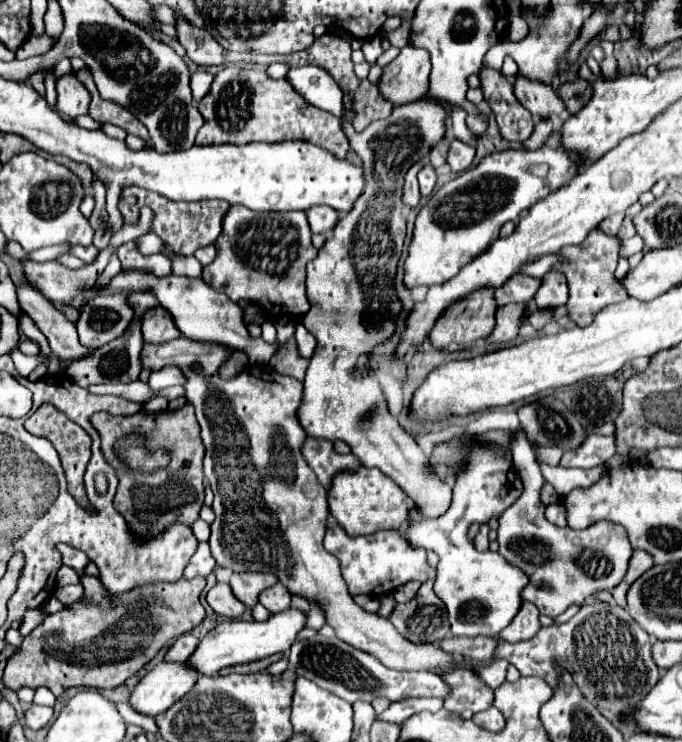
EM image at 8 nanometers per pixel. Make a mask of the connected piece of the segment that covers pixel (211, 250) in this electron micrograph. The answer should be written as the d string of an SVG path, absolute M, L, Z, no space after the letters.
M209 244L209 246L199 248L199 250L195 252L195 258L197 258L197 260L203 264L203 266L211 264L211 260L215 258L215 246L213 246L213 244Z

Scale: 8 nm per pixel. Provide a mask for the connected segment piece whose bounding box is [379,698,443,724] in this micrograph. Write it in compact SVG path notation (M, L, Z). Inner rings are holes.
M407 698L401 702L393 702L383 714L379 714L379 720L391 722L391 724L403 724L403 720L413 716L415 712L421 712L421 710L437 712L441 708L443 708L443 700L439 698L415 698L415 700Z

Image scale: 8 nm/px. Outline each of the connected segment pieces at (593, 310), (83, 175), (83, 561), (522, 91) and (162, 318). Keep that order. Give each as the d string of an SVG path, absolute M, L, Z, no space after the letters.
M595 228L589 232L589 236L587 236L587 240L583 240L583 244L561 248L557 254L561 256L561 262L553 264L551 270L559 272L567 278L567 286L569 286L567 310L569 310L569 318L573 318L577 322L577 326L591 324L591 320L603 306L607 306L611 302L627 300L627 296L629 296L627 290L613 274L617 268L617 260L619 260L619 238L607 236L603 230Z
M61 158L61 164L65 164L67 168L71 168L71 172L75 172L75 174L83 180L83 186L85 186L87 190L91 188L91 176L93 176L93 172L91 172L89 166L85 166L85 164L81 164L81 162L71 162L69 158Z
M59 544L57 550L63 554L63 564L65 566L73 568L75 572L79 572L79 576L85 574L85 568L89 564L89 558L83 552L79 552L79 550L71 548L71 546L65 546L65 544Z
M521 74L515 76L513 82L515 88L515 98L533 114L533 118L553 118L553 116L561 116L565 118L565 106L561 102L561 98L555 94L555 90L539 80L529 80Z
M149 308L143 316L141 316L141 332L143 332L143 340L145 342L167 342L173 340L175 336L179 336L175 322L171 320L171 314L165 308Z

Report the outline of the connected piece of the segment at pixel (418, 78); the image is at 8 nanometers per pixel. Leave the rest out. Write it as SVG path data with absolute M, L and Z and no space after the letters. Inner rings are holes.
M405 46L401 54L383 68L379 94L391 104L407 104L427 96L429 90L429 56L421 48Z

